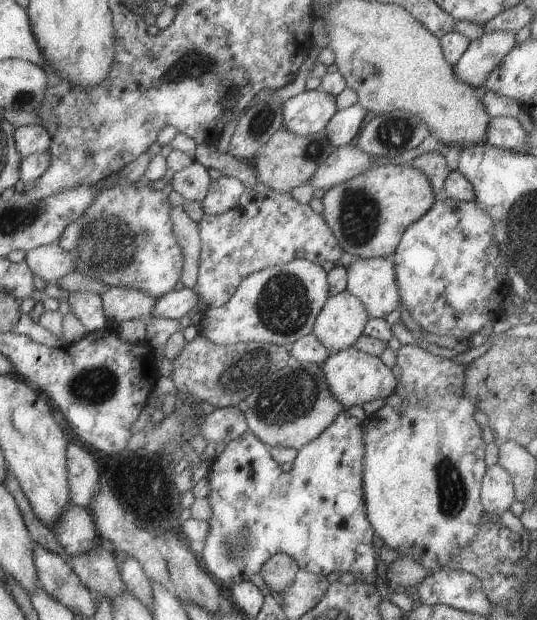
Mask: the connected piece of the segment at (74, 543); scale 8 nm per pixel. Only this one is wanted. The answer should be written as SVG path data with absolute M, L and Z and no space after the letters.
M74 504L58 516L49 530L69 557L86 554L102 542L89 509Z

